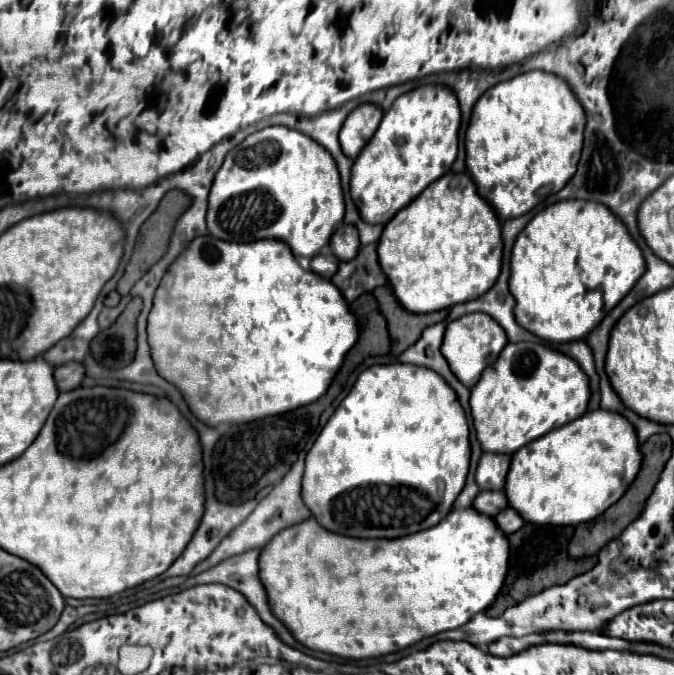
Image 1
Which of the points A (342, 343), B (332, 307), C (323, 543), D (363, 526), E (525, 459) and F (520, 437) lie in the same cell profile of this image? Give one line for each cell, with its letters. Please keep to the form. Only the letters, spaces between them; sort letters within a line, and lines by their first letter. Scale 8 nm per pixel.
A B
C
D
E
F

